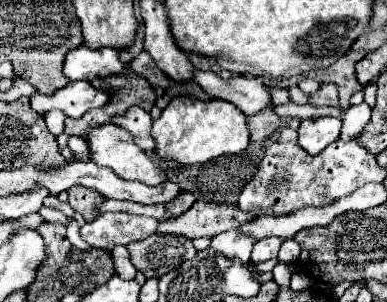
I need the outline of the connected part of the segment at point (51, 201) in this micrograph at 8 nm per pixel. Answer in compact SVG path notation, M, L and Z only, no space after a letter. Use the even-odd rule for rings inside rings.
M49 194L44 200L44 205L50 208L56 208L69 217L73 217L75 214L75 211L67 204L67 202L59 201L56 195Z

